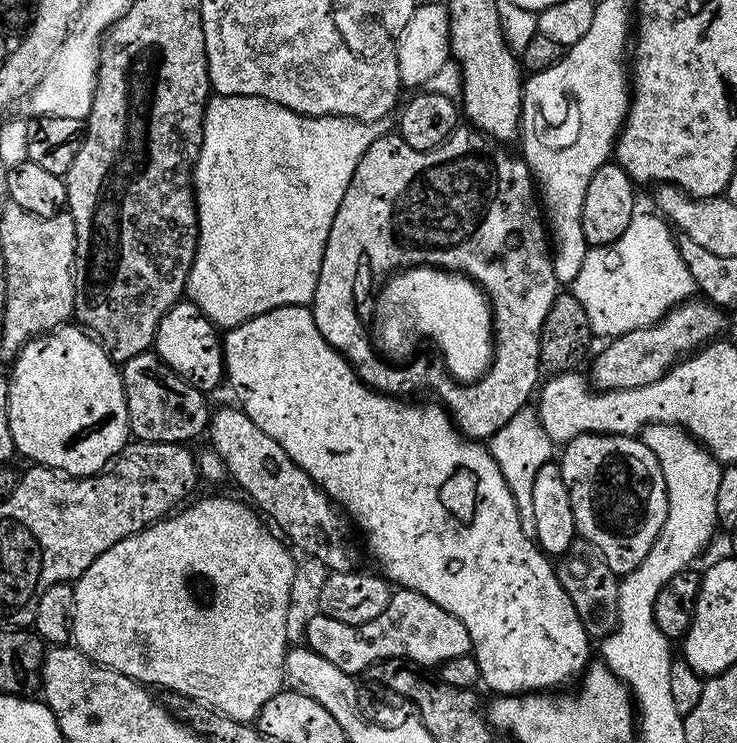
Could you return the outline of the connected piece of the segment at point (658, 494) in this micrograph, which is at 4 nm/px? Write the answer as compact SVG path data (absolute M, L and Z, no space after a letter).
M587 432L575 436L563 445L564 453L558 456L562 478L566 478L566 490L570 495L570 506L574 513L576 531L593 544L595 551L617 574L632 572L650 554L658 534L668 517L666 482L662 478L662 466L650 446L636 436L600 436Z

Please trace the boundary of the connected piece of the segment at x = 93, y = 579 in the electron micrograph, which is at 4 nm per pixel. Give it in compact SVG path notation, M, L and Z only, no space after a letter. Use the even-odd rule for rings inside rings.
M206 496L202 500L195 500L173 511L164 519L156 521L148 528L144 528L141 532L135 532L130 538L122 538L118 546L110 546L106 554L98 557L80 575L79 580L74 584L72 639L75 647L103 668L113 668L115 672L131 676L145 686L157 684L160 688L168 688L164 690L169 693L187 696L189 700L198 700L201 704L207 704L215 712L221 712L223 716L229 716L232 720L252 722L259 716L262 706L266 706L266 702L270 702L270 698L274 698L274 694L282 691L286 684L284 658L288 655L290 647L286 632L287 607L290 606L290 590L294 583L297 561L292 560L291 554L293 553L289 545L279 535L271 536L264 529L265 521L251 503L243 499L231 500L228 496ZM195 576L200 580L205 580L212 587L212 601L205 608L199 608L196 605L196 600L192 597L191 590L188 589L188 580L194 579Z

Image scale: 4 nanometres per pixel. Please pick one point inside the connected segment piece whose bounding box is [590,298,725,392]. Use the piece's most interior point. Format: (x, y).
(640, 357)

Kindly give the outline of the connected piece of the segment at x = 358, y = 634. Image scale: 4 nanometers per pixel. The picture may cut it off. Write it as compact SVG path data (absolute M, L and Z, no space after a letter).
M409 588L393 591L386 610L382 610L382 614L378 614L378 618L373 618L371 622L365 624L343 624L338 622L338 618L319 614L310 619L306 626L304 639L307 647L311 648L314 654L326 658L326 662L338 666L338 670L342 670L347 676L353 678L359 677L359 672L366 671L368 667L369 671L381 660L407 660L416 666L424 666L420 664L439 666L445 664L450 658L467 656L472 651L470 634L466 630L466 626L462 626L462 622L458 622L458 618L454 618L454 614L442 610L442 606L438 606L438 602L430 602L430 598L417 592L411 592Z

